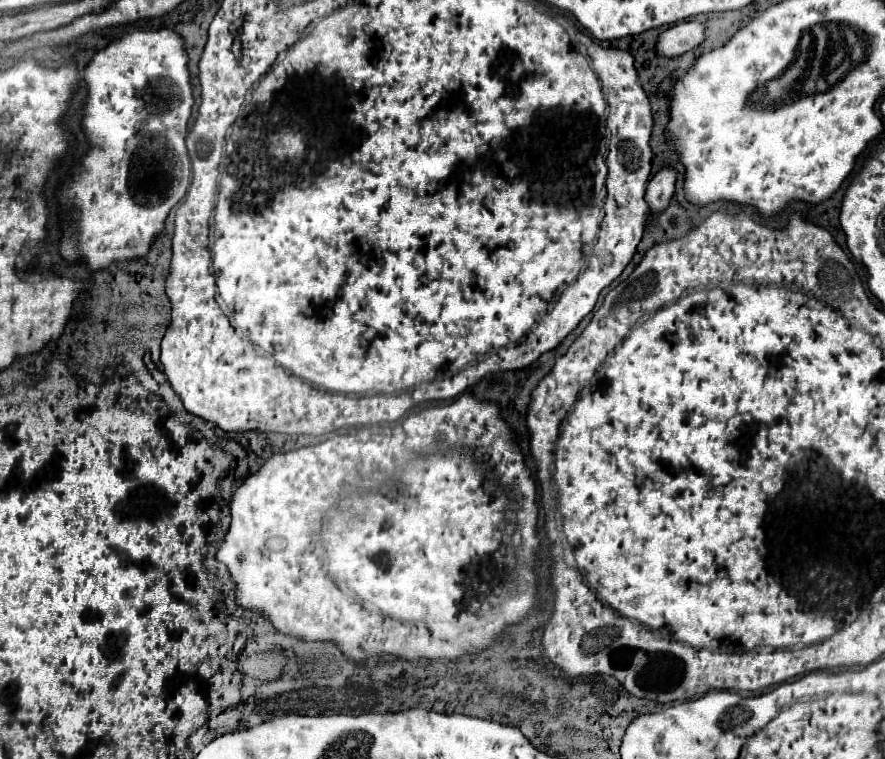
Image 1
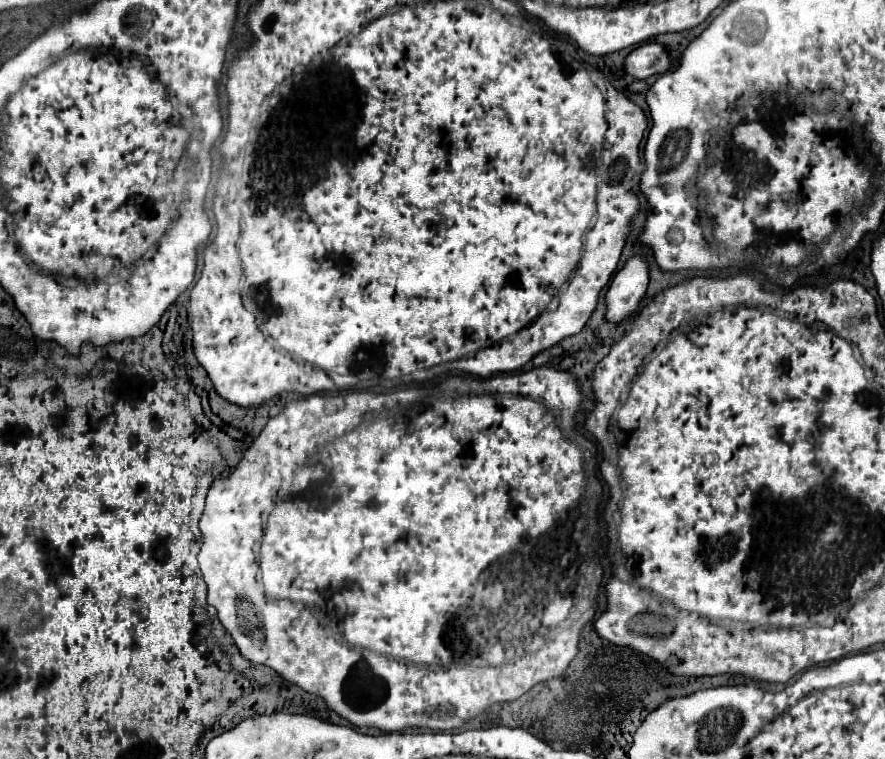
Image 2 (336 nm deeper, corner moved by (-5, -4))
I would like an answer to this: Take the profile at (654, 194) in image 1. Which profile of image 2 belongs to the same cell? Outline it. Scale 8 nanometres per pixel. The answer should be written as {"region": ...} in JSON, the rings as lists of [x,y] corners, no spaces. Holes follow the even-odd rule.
{"region":[[[631,257],[621,271],[613,277],[609,283],[609,289],[605,293],[605,303],[607,303],[607,321],[611,323],[621,323],[629,319],[639,303],[645,297],[649,283],[649,267],[641,257]]]}

